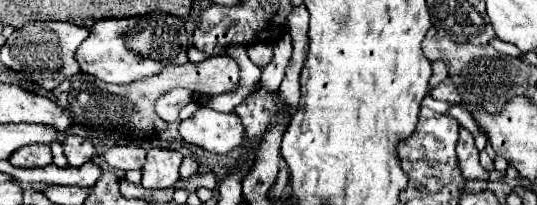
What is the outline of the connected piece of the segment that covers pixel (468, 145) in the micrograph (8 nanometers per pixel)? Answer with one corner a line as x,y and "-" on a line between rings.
461,126
459,142
457,142
457,158
465,178
469,180
489,180
489,174
479,164
479,150
475,146
473,134

